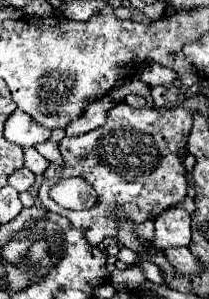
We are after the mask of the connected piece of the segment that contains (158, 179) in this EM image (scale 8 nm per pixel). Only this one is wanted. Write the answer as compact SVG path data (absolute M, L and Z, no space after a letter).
M117 104L115 108L111 108L107 122L97 128L91 130L87 134L75 136L75 138L63 138L59 142L59 150L63 156L63 170L61 170L61 180L69 178L69 176L83 176L99 194L99 202L91 208L91 210L67 210L57 206L51 198L49 198L49 188L57 182L55 178L47 178L41 182L39 188L39 202L43 208L51 210L61 216L65 216L73 226L79 226L87 238L87 242L91 246L99 246L105 238L115 238L117 236L117 216L115 212L121 210L125 214L127 220L141 224L145 220L155 220L161 212L165 212L171 206L177 206L179 202L185 200L187 196L187 180L185 180L185 168L179 160L179 150L187 144L189 132L193 126L193 112L175 106L175 108L131 108L127 104Z

